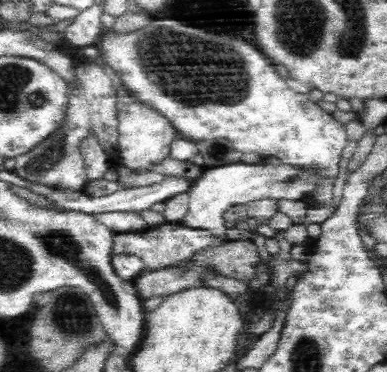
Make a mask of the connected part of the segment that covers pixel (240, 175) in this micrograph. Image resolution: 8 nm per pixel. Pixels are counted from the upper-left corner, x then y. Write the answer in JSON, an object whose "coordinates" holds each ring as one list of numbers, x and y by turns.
{"coordinates":[[264,163,218,166,206,170,202,176,195,179,194,186,188,192,188,210,177,224,190,230,209,230,212,234,224,237,227,230,224,225,225,213,229,212,232,206,245,205,266,198,274,201,279,198,298,201,312,187,313,178,287,166,272,168,265,166]]}

